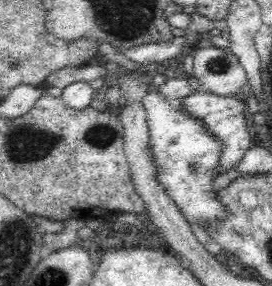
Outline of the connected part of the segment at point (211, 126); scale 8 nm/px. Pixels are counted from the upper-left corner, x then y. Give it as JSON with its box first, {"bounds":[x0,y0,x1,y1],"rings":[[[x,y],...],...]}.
{"bounds":[180,91,251,177],"rings":[[[193,91],[180,101],[182,112],[195,120],[198,120],[209,134],[222,142],[219,164],[215,168],[215,177],[219,174],[227,173],[235,167],[245,152],[251,148],[251,136],[245,124],[246,102],[241,95],[215,96],[210,92]]]}

